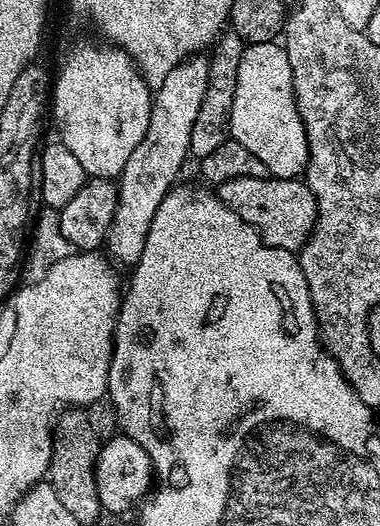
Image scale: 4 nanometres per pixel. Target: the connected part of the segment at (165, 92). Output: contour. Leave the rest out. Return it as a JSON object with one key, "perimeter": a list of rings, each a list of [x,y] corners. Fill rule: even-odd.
{"perimeter":[[[207,55],[189,56],[174,66],[166,76],[166,82],[155,89],[148,123],[144,125],[144,137],[137,140],[118,177],[120,193],[106,241],[107,255],[115,263],[117,260],[120,264],[134,266],[142,258],[142,246],[146,246],[146,234],[154,214],[165,207],[168,191],[175,186],[184,168],[184,159],[189,159],[190,132],[206,94],[208,65]]]}

